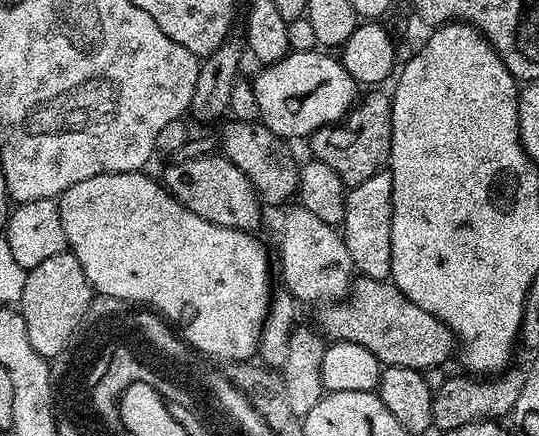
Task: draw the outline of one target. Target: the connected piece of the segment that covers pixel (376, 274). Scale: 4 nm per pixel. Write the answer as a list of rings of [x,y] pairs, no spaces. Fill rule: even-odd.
[[[389,171],[372,174],[365,182],[353,185],[346,193],[346,209],[340,235],[348,246],[354,271],[368,280],[390,280],[392,270],[392,178]]]

